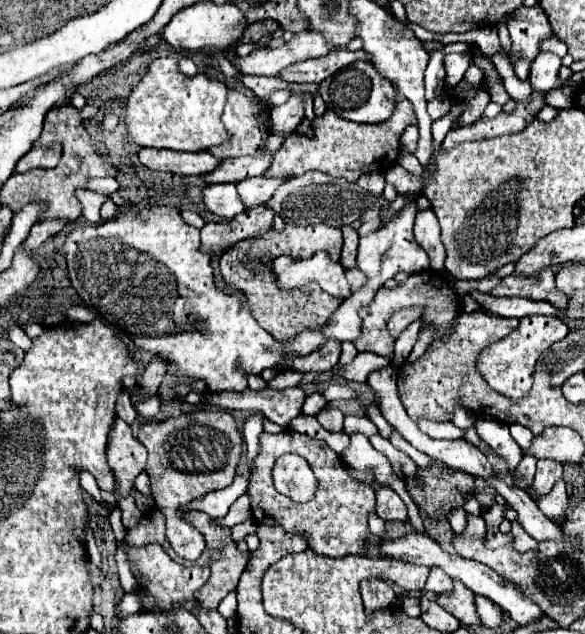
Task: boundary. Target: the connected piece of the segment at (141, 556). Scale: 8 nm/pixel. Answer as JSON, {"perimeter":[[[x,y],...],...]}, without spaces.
{"perimeter":[[[123,544],[123,548],[125,548],[127,556],[129,556],[129,564],[135,564],[141,570],[141,574],[145,576],[145,582],[139,586],[139,590],[145,590],[145,592],[149,592],[151,596],[157,598],[159,606],[153,608],[153,612],[161,612],[161,610],[171,612],[171,610],[179,608],[175,602],[179,602],[179,600],[195,600],[193,598],[195,590],[199,590],[209,578],[207,568],[177,564],[167,556],[167,552],[159,544],[147,544],[143,548],[129,548],[129,546]]]}

